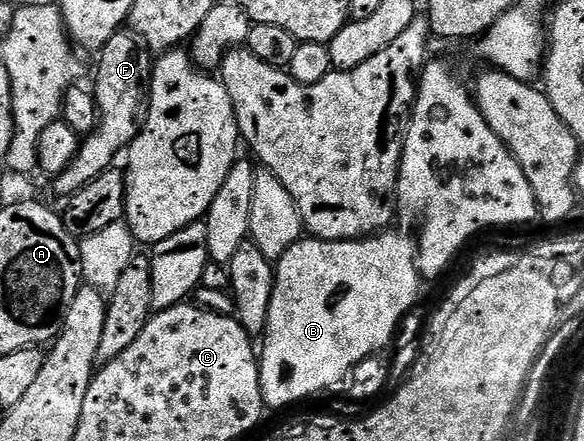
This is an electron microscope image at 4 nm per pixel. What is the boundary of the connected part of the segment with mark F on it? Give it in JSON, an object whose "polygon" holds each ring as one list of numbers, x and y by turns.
{"polygon":[[120,31,105,43,103,49,98,50,99,66,95,69,95,85,93,92,95,94,95,106,99,109,97,124,90,133,82,138,79,146,79,153,69,163,69,167,63,173,54,178,55,189,60,193,63,199,72,197,72,195,86,187,90,181,95,181,105,172,116,164,115,156,122,154,135,140,135,136,142,131,143,124,147,118,147,102,151,96,151,71,153,68,153,57,150,52,141,44,138,37,130,31]]}

